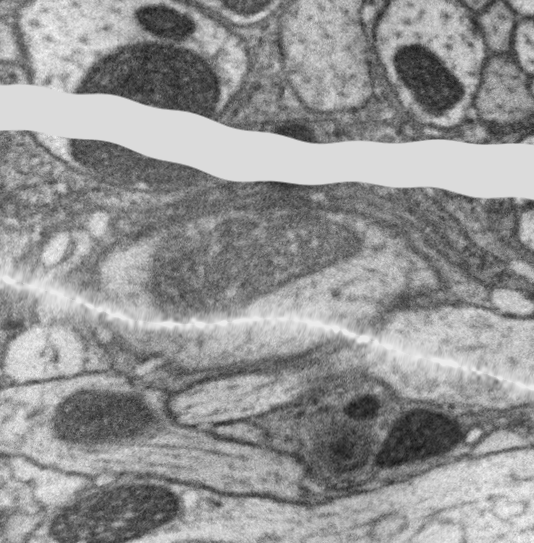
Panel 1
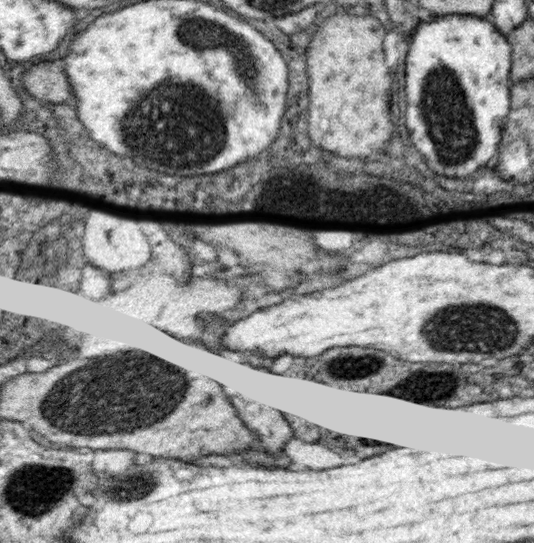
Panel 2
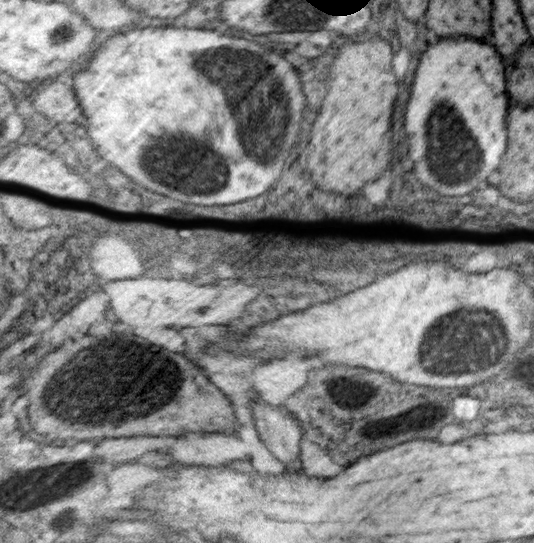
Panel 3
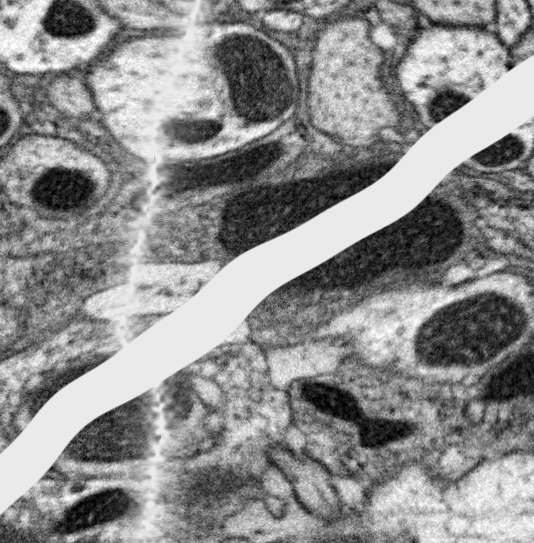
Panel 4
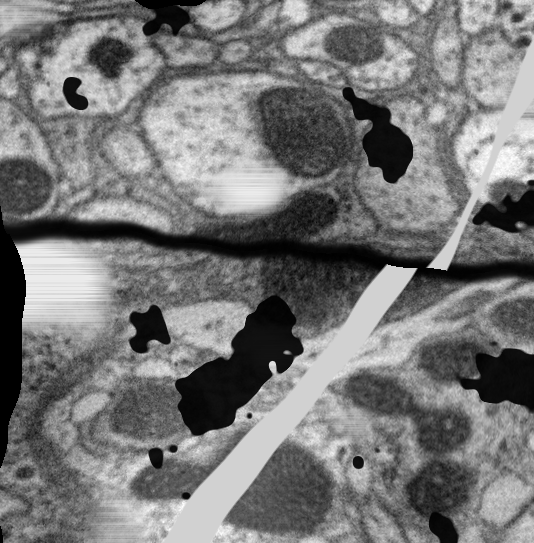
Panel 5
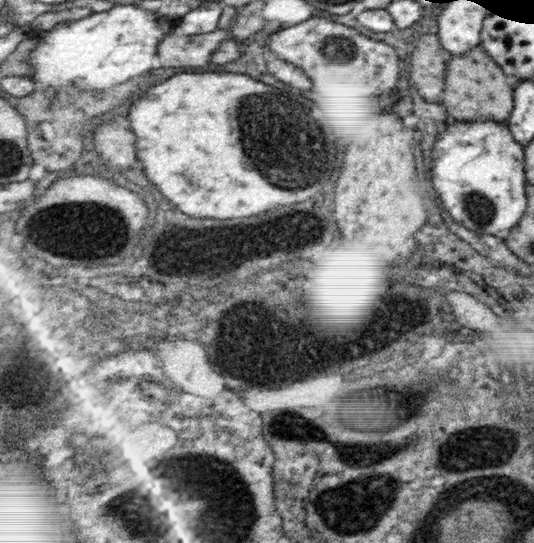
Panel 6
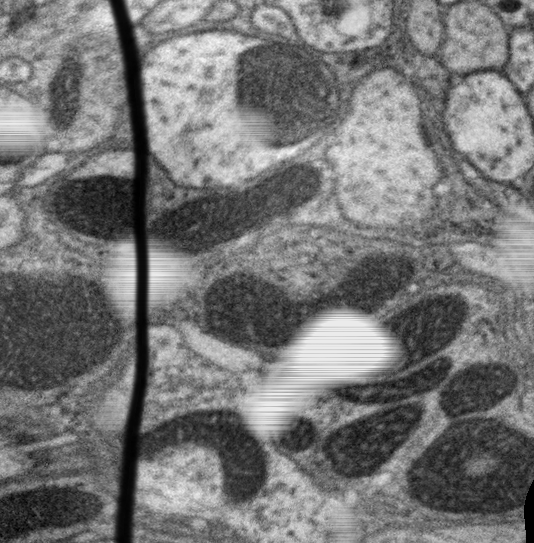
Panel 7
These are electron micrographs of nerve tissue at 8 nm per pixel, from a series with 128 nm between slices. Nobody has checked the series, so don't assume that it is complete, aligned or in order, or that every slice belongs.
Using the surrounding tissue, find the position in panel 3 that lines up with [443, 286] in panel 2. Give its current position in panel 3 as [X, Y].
[440, 299]

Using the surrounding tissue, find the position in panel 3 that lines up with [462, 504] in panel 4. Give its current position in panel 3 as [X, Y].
[453, 483]

